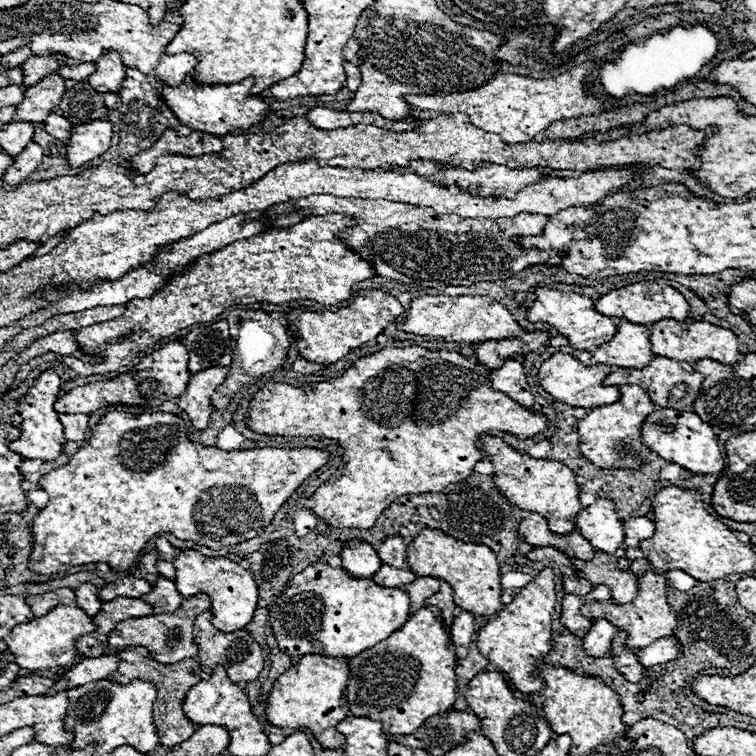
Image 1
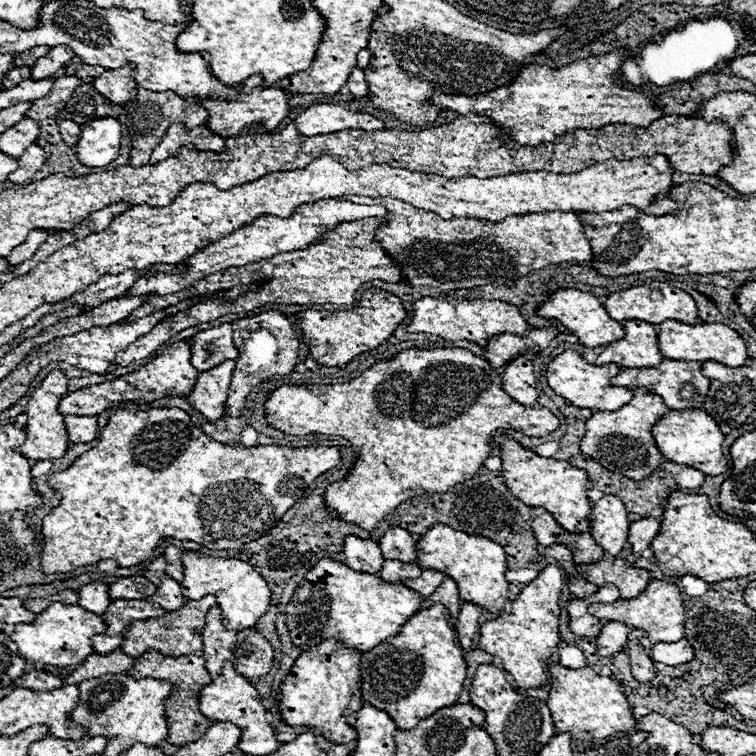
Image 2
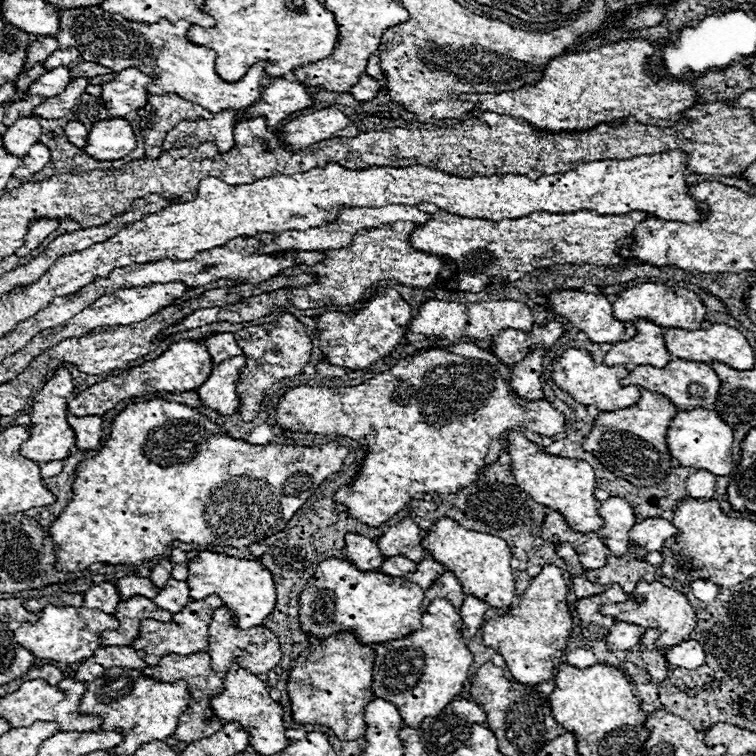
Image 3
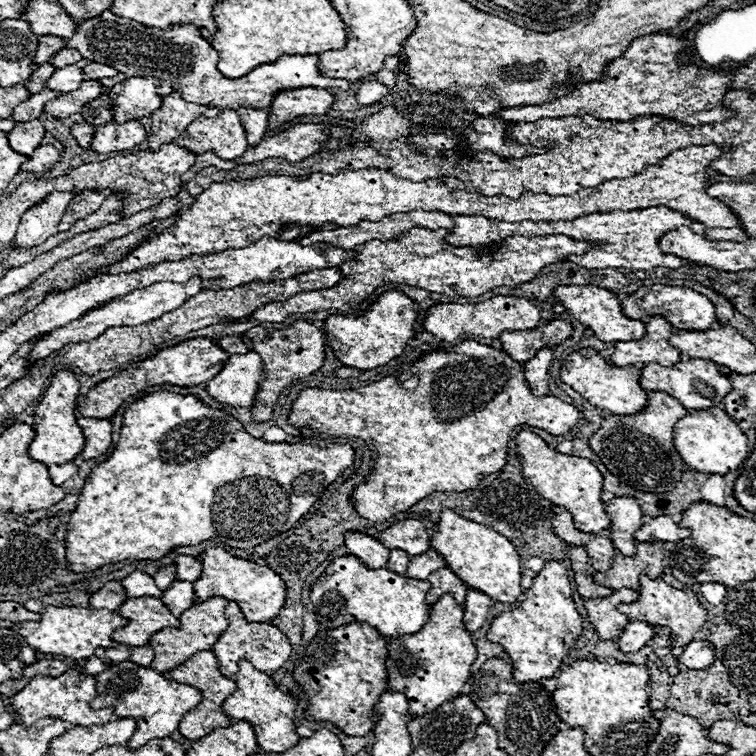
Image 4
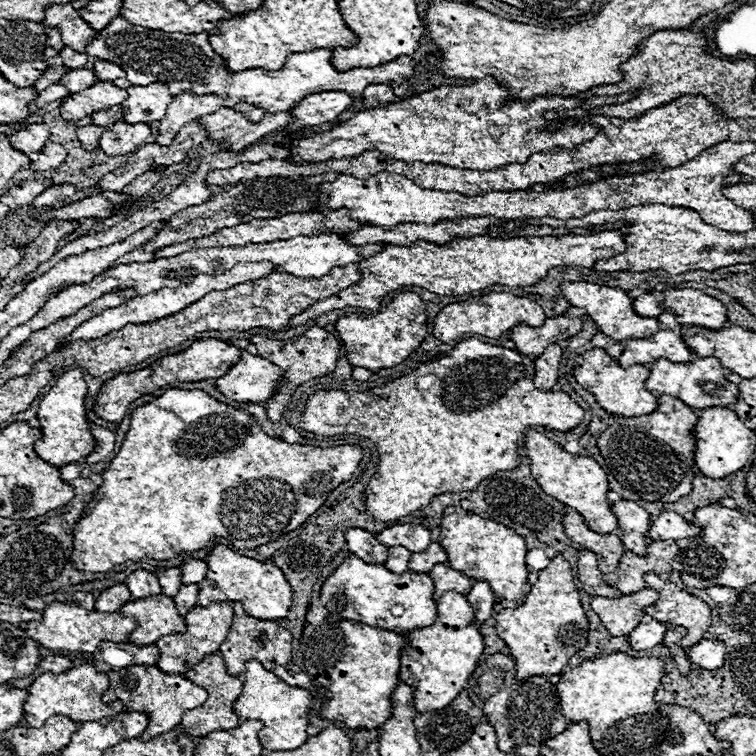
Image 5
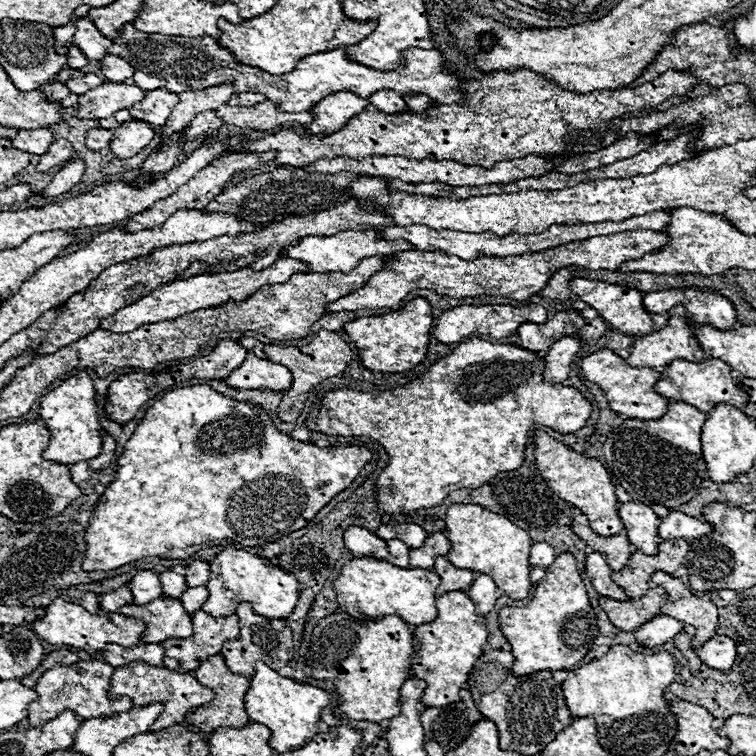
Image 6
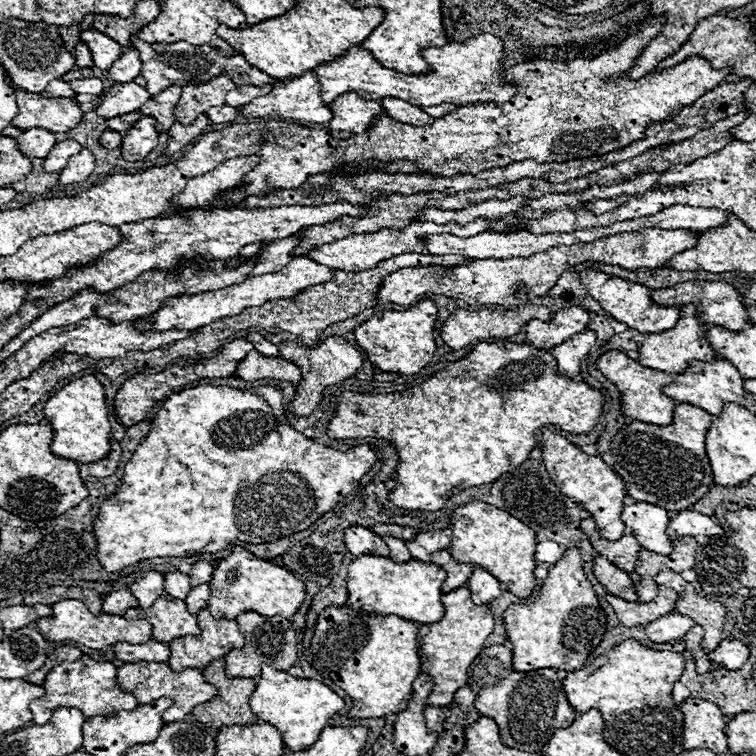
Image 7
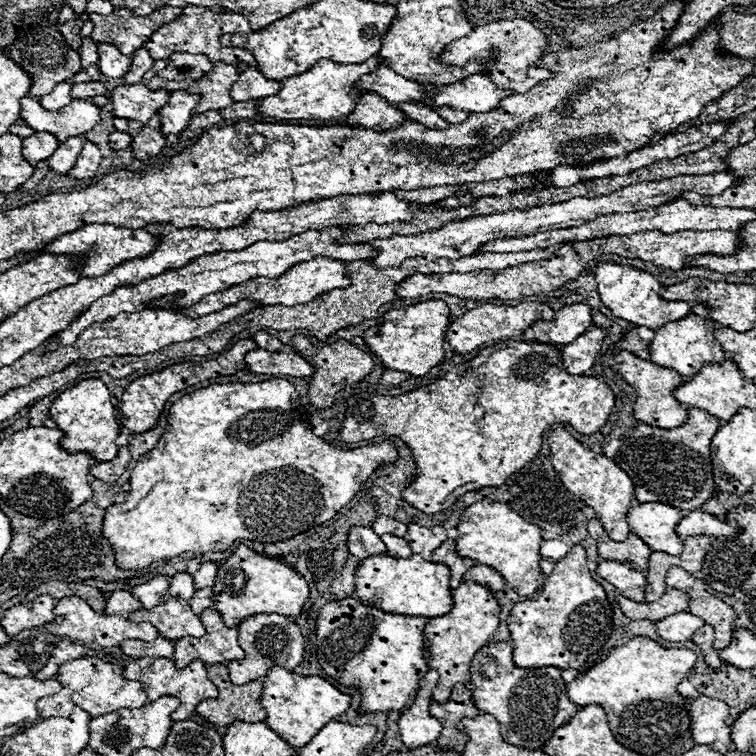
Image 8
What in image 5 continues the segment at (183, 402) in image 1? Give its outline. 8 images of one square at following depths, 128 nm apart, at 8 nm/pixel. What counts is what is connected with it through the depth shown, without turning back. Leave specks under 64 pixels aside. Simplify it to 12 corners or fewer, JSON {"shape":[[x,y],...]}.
{"shape":[[240,354],[216,380],[236,402],[272,396],[282,370],[266,358]]}

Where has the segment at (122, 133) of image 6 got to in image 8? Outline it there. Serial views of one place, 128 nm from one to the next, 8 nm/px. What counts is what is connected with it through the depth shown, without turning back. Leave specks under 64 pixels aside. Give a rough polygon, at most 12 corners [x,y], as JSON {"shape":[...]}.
{"shape":[[152,116],[132,136],[132,154],[138,160],[156,156],[166,138],[160,118]]}

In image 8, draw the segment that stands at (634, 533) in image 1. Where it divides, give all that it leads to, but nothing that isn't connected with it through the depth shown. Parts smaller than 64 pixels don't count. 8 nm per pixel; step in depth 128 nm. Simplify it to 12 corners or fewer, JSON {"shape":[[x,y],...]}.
{"shape":[[702,510],[676,524],[678,536],[730,536],[736,528]]}

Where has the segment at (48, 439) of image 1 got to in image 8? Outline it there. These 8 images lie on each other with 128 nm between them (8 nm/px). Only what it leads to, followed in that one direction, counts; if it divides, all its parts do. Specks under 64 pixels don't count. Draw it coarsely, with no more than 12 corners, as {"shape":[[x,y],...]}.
{"shape":[[88,378],[62,392],[50,418],[68,452],[116,456],[112,394]]}

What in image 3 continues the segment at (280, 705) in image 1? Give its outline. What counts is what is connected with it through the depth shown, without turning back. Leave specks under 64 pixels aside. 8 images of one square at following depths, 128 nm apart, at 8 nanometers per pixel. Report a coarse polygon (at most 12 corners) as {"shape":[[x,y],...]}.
{"shape":[[340,632],[288,676],[292,718],[366,732],[374,650]]}

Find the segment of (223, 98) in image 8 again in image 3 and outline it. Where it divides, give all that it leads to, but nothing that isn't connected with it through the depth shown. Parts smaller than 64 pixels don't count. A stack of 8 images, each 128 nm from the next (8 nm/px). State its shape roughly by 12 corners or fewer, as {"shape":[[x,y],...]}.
{"shape":[[176,94],[154,96],[140,108],[136,132],[146,158],[162,154],[180,120],[212,118]]}

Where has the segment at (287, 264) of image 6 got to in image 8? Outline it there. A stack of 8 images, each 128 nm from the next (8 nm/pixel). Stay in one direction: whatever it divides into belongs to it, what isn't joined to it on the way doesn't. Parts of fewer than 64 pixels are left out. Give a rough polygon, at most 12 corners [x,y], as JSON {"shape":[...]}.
{"shape":[[318,256],[284,276],[246,280],[206,296],[188,318],[240,300],[296,306],[350,284],[344,262]]}

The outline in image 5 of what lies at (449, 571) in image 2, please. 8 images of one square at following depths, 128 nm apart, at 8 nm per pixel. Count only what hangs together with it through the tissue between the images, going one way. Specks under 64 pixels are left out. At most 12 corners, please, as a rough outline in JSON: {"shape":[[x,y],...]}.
{"shape":[[456,506],[442,512],[448,564],[488,580],[526,594],[526,542]]}

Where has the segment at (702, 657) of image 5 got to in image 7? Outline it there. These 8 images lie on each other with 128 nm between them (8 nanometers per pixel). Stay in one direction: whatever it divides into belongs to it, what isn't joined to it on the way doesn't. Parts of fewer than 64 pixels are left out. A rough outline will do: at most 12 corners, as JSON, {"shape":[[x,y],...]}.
{"shape":[[736,638],[722,640],[708,652],[712,664],[738,670],[748,646]]}

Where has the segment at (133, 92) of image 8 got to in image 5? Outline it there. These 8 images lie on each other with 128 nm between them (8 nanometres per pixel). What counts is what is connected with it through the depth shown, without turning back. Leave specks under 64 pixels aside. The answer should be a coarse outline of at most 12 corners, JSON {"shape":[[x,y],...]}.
{"shape":[[96,82],[64,98],[58,110],[74,120],[108,106],[120,106],[122,88]]}

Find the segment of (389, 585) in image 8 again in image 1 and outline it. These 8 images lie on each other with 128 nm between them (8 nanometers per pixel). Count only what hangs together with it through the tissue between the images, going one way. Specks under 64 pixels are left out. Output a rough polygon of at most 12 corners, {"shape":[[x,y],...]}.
{"shape":[[316,562],[270,608],[288,656],[352,658],[410,618],[404,590]]}

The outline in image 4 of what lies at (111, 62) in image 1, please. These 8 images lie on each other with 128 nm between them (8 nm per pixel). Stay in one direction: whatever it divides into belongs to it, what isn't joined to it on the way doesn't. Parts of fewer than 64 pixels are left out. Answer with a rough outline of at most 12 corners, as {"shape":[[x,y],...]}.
{"shape":[[130,76],[110,88],[122,124],[162,106],[158,78]]}

